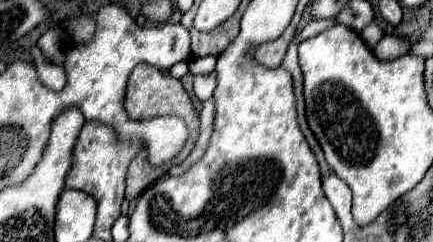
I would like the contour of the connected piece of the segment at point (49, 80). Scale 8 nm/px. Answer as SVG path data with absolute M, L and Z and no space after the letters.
M38 47L32 49L32 57L36 63L36 73L38 79L51 89L52 91L60 91L66 85L66 75L64 75L64 67L54 67L54 63L46 63L46 59L42 59L42 53Z

